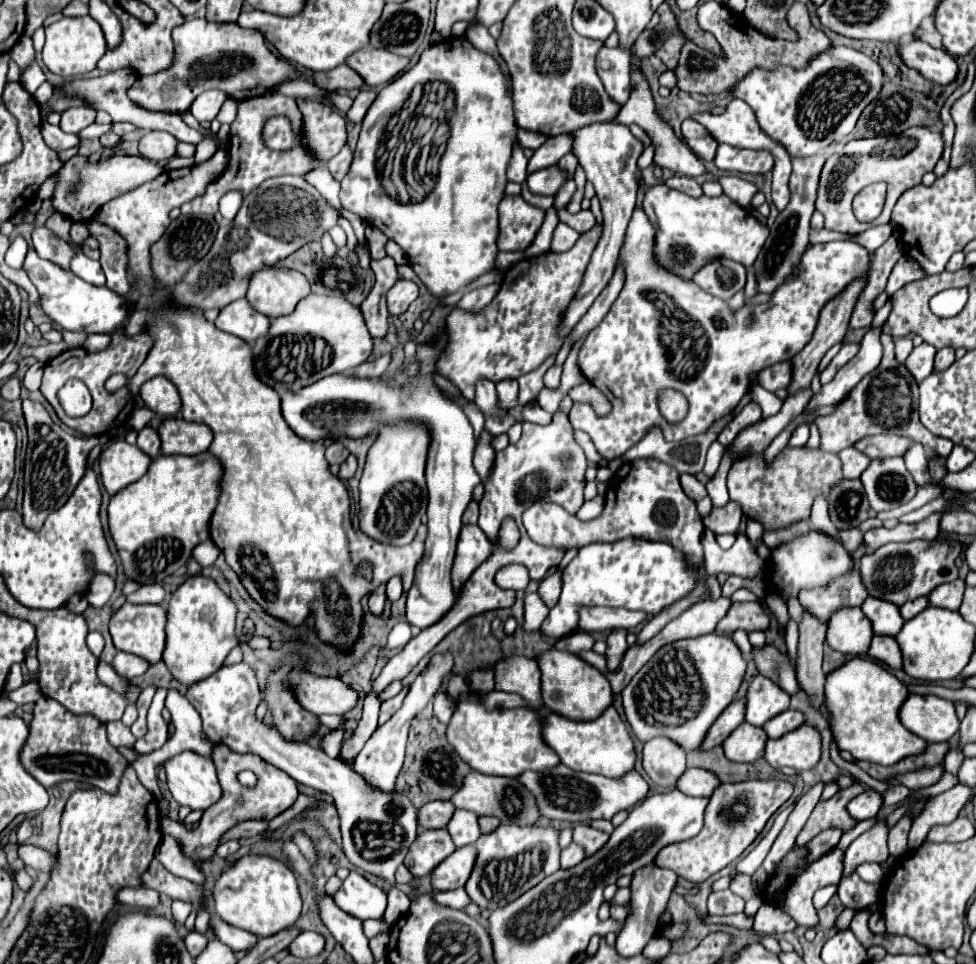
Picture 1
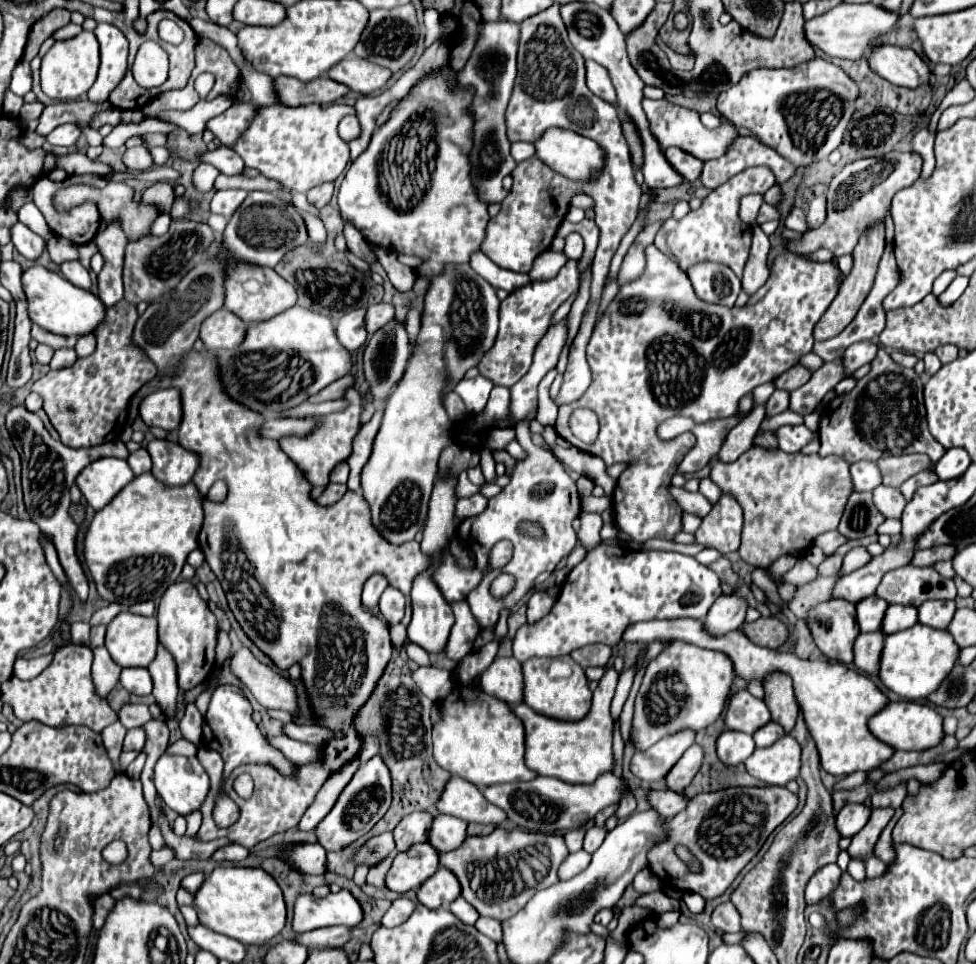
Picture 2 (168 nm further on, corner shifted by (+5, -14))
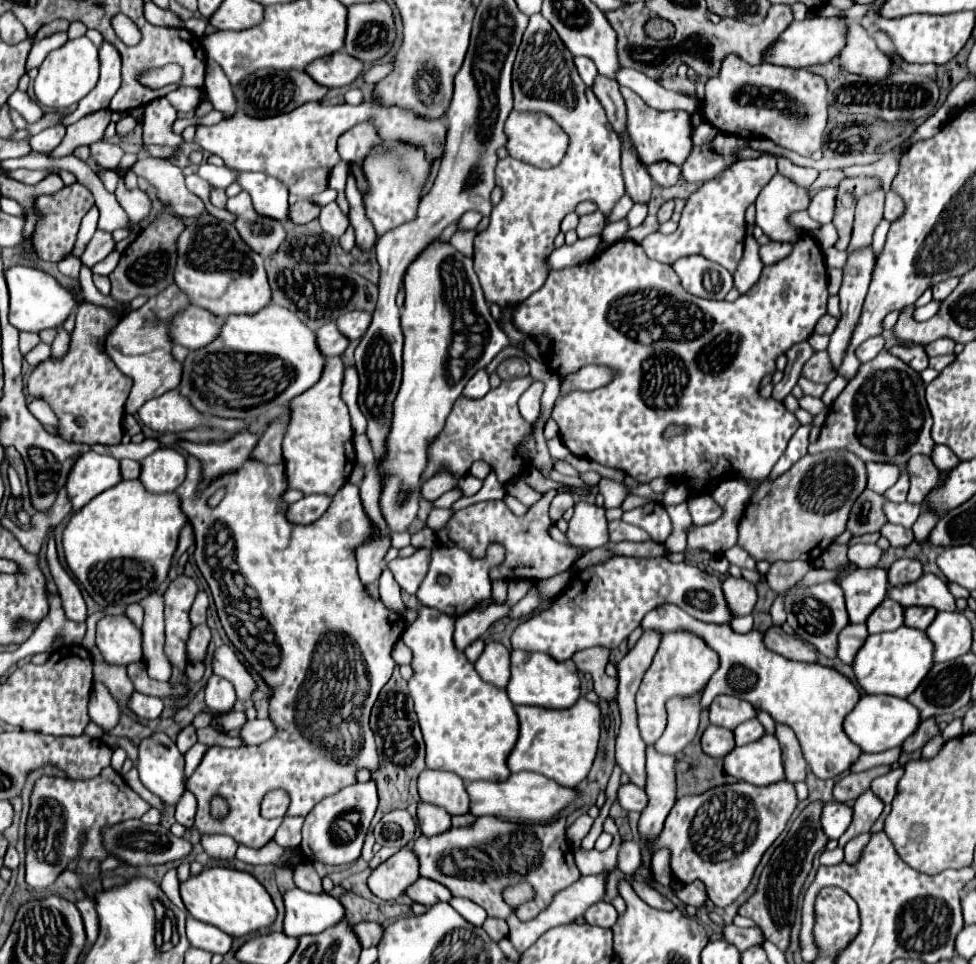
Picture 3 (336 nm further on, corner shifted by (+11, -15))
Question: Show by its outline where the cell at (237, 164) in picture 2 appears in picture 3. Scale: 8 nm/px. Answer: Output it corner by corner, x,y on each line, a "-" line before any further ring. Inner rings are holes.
241,172
239,180
241,188
245,192
251,194
253,200
253,208
267,218
275,218
281,220
281,224
287,224
287,188
285,184
281,184
281,180
273,180
273,176
265,176
265,174
249,174
249,172

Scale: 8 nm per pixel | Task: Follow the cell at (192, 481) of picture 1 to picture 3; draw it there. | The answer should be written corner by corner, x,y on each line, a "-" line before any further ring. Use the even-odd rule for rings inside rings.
121,480
113,488
107,488
107,492
95,496
89,504
85,504
69,518
63,530
65,562
75,578
89,592
89,596
103,608
107,608
109,604
135,604
143,600
149,592
155,592
167,578
171,558
177,548
179,530
185,522
187,518
181,512
175,492
151,494
143,488
139,480

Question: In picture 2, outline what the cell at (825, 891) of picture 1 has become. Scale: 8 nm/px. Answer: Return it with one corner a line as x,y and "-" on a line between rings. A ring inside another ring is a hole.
835,863
819,869
811,877
811,881
807,883
807,889
805,889
807,905
817,905
823,899
829,899
831,891
835,891
835,887
839,887
839,875
841,875
841,869

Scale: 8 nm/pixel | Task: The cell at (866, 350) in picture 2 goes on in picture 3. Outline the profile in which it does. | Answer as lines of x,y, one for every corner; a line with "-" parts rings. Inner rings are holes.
875,336
875,338
869,338
867,342
863,342
859,348
857,348
857,358
861,362
869,362
873,360
885,346
885,338
883,336

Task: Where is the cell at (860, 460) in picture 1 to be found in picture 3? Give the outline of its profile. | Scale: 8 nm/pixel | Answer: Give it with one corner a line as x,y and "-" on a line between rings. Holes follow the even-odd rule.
867,462
867,470
869,470
867,488
877,494
889,490
899,480
901,474
897,464
885,464
885,462

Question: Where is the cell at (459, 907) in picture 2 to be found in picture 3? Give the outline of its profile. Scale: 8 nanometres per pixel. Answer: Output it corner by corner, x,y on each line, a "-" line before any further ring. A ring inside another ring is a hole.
451,898
449,904
451,904
467,922
471,922
473,926
481,926
481,924
485,922
485,918
487,918
487,914
485,914
477,904
473,904
473,902
467,900
467,898

